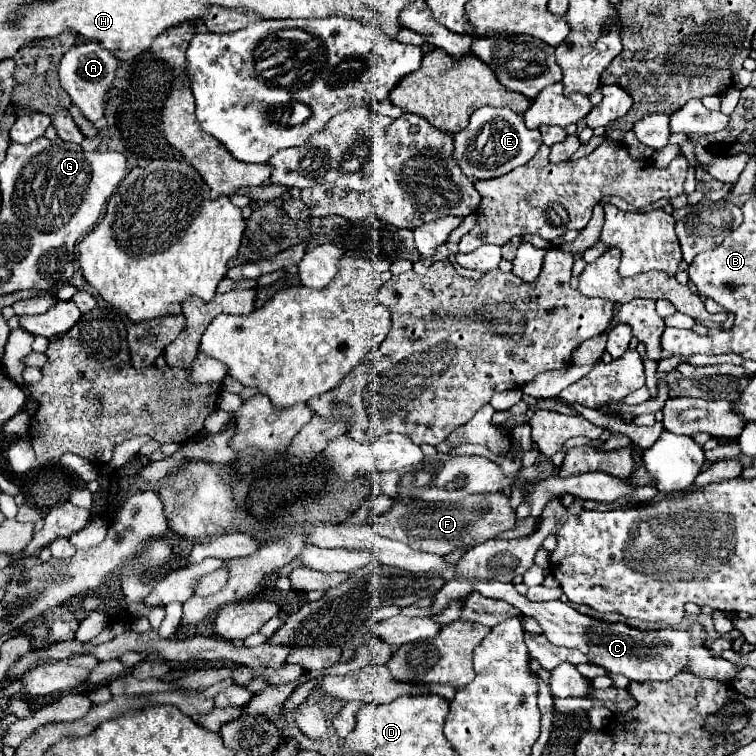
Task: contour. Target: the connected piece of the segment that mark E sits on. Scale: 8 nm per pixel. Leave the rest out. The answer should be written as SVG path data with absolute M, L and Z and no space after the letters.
M483 106L471 114L471 122L465 130L455 134L455 160L461 166L461 170L475 178L475 180L489 180L499 178L517 166L527 164L535 152L539 150L541 134L539 130L529 130L525 126L525 120L521 114L509 110L509 108L495 108L495 106Z

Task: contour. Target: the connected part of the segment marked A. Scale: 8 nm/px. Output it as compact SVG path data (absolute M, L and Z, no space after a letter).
M81 42L73 46L59 64L59 78L61 86L65 92L71 96L73 104L81 108L81 112L91 120L97 122L105 116L105 102L107 102L107 92L113 86L115 80L115 68L117 68L117 58L107 52L101 44L95 42Z

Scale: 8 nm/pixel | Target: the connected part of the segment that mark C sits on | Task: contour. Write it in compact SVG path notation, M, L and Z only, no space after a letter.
M473 580L473 590L481 592L487 598L505 600L521 610L523 616L535 618L541 628L545 630L545 638L555 646L565 648L577 648L583 654L591 658L593 664L603 666L611 674L623 674L633 682L655 682L655 680L671 680L683 670L689 670L691 674L699 678L717 678L721 682L733 682L737 676L737 666L721 656L711 656L711 652L695 644L689 636L689 632L683 630L653 630L653 632L641 632L635 628L629 628L625 624L605 624L599 620L593 620L585 614L579 614L571 606L563 604L561 600L553 602L529 602L525 596L521 596L513 584L503 584L497 580Z

